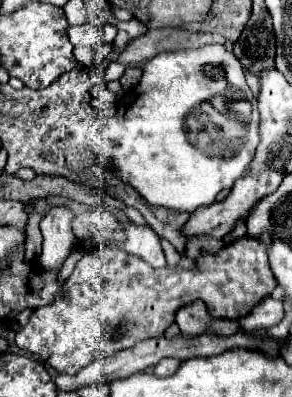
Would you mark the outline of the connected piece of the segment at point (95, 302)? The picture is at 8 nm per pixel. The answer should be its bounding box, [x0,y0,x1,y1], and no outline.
[16,236,276,374]

